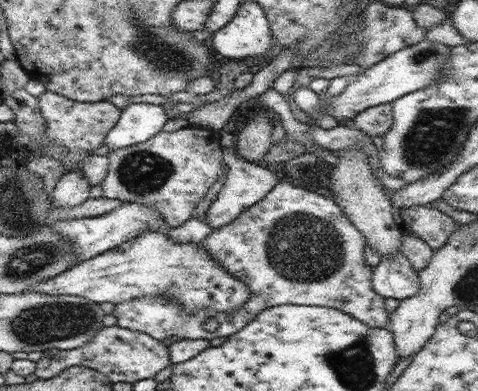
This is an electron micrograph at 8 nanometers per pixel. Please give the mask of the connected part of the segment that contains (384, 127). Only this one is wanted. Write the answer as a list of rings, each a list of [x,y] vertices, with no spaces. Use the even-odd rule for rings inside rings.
[[[385,102],[375,108],[367,108],[361,114],[357,114],[351,120],[351,126],[359,128],[363,134],[369,134],[371,138],[375,136],[385,136],[389,128],[393,126],[393,104]]]

